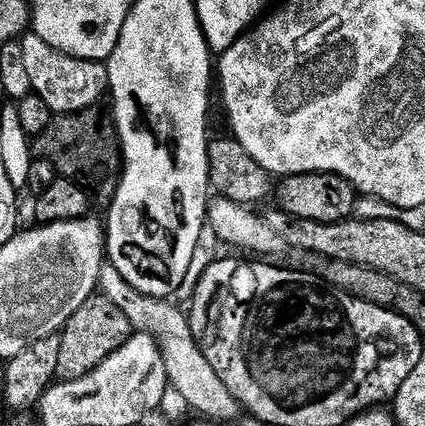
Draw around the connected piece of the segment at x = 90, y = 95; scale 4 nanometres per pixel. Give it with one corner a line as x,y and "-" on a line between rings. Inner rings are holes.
28,33
19,40
22,49
22,61
26,61
26,70
33,82
33,92
49,107
60,115
74,115
97,106
100,98
110,91
108,68
95,59
70,57
54,49
46,41
39,39
35,33

